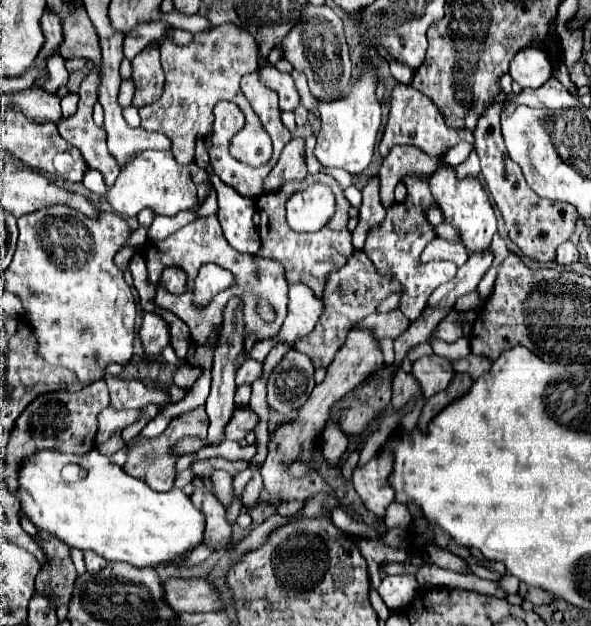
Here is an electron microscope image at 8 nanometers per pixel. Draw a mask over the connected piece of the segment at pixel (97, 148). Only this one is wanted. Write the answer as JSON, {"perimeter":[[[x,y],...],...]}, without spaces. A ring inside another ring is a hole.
{"perimeter":[[[102,57],[94,59],[94,67],[92,71],[84,77],[84,81],[80,83],[80,101],[78,101],[78,111],[72,115],[72,117],[66,117],[66,119],[60,119],[58,121],[58,133],[68,141],[72,143],[74,147],[80,149],[86,165],[90,169],[98,169],[102,175],[104,175],[104,181],[106,185],[114,185],[116,177],[120,175],[120,169],[118,169],[118,163],[114,161],[114,157],[108,153],[106,149],[106,133],[102,127],[94,125],[92,121],[92,107],[94,103],[98,101],[98,83],[100,83],[100,69],[102,69]]]}

